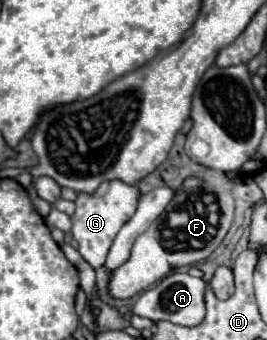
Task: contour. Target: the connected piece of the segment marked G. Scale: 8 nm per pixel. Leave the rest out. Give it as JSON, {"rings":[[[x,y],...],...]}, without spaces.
{"rings":[[[106,181],[94,193],[80,193],[76,199],[76,211],[72,215],[72,237],[78,241],[80,255],[94,267],[102,267],[106,263],[108,249],[120,231],[120,227],[136,213],[140,199],[140,189],[136,185],[128,185],[124,181]]]}

